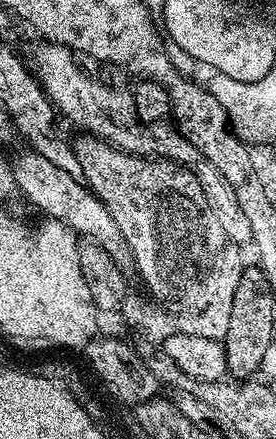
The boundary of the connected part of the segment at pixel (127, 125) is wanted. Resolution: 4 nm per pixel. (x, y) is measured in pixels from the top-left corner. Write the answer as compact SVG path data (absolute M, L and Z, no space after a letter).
M35 40L31 46L30 69L38 79L40 86L43 87L43 91L47 93L47 99L51 101L56 111L62 117L64 114L73 125L79 126L75 128L92 134L94 138L99 138L103 142L108 142L117 150L124 150L126 154L170 160L176 166L190 170L201 184L209 208L213 208L213 212L221 220L224 235L235 244L250 243L249 220L245 212L241 212L241 204L237 196L233 196L233 188L225 180L225 176L221 176L221 172L213 168L213 164L209 164L209 160L205 160L205 156L201 156L201 152L193 148L193 144L189 144L189 140L185 140L185 136L181 136L174 125L166 121L144 125L135 111L130 89L118 90L115 86L106 86L101 79L86 74L79 67L78 61L80 62L80 59L74 50L65 48L56 42Z

